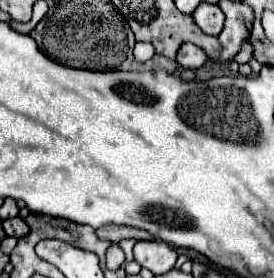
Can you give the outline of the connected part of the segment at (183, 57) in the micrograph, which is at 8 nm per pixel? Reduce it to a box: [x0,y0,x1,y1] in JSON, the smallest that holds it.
[176,43,208,69]

